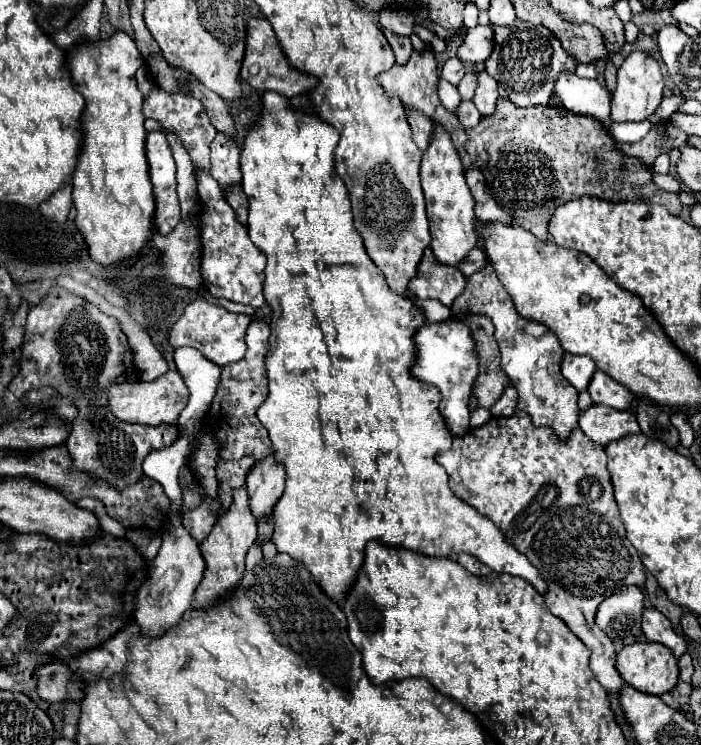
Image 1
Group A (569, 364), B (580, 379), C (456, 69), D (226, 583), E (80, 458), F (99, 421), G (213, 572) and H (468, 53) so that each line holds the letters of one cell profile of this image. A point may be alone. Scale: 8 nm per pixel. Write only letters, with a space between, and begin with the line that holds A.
A B
C
D G
E F
H

